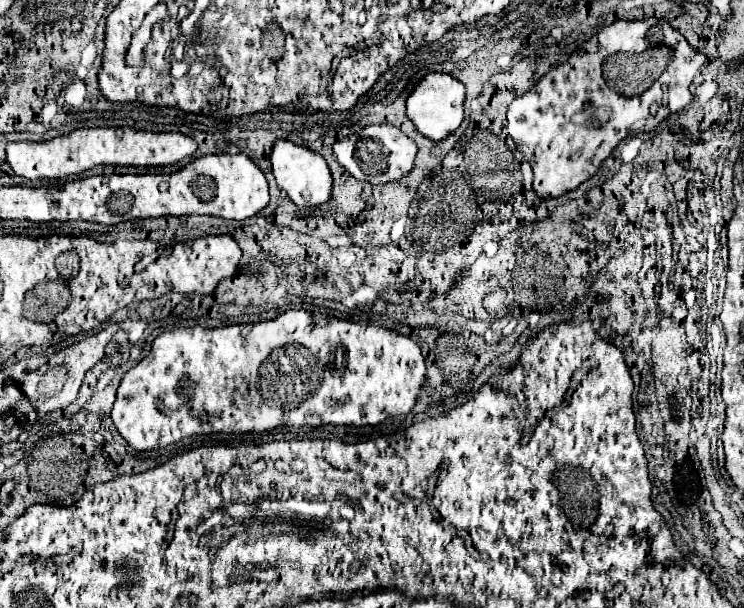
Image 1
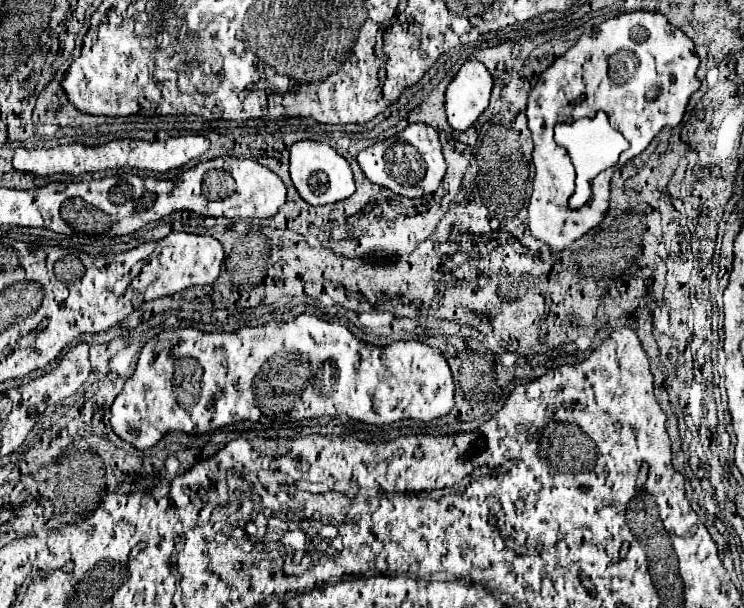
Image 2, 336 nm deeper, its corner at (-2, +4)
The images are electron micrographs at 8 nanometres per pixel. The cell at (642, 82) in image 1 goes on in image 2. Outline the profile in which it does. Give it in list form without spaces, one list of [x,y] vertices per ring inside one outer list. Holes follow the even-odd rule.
[[[642,9],[642,11],[632,11],[632,13],[622,13],[618,17],[612,17],[612,19],[604,21],[602,25],[598,25],[590,35],[582,35],[572,49],[568,49],[562,57],[558,57],[540,75],[538,85],[530,91],[528,111],[526,111],[528,113],[528,127],[534,137],[532,159],[534,159],[534,167],[536,167],[536,177],[532,183],[534,191],[532,191],[530,205],[528,205],[528,213],[530,213],[528,227],[530,227],[530,233],[536,239],[544,241],[552,253],[560,253],[560,251],[568,249],[570,243],[574,243],[576,239],[586,235],[590,229],[594,229],[604,219],[604,215],[608,211],[608,201],[610,201],[612,173],[616,169],[620,169],[628,159],[642,153],[650,145],[650,141],[660,133],[662,127],[676,127],[682,121],[688,99],[692,97],[692,93],[696,93],[700,89],[700,81],[696,77],[698,65],[700,65],[700,61],[696,57],[696,49],[694,49],[692,39],[684,31],[674,27],[662,13],[652,13],[652,11]],[[656,87],[658,87],[658,95],[656,95],[656,99],[650,99],[648,93],[654,91]],[[564,107],[566,107],[564,117],[572,117],[572,119],[596,115],[600,109],[606,111],[612,117],[612,125],[630,141],[630,149],[620,155],[618,165],[610,167],[608,171],[602,171],[592,181],[594,199],[584,209],[568,209],[568,199],[574,193],[574,179],[576,179],[574,165],[572,165],[566,149],[558,147],[554,141],[554,125],[564,119],[562,117]]]

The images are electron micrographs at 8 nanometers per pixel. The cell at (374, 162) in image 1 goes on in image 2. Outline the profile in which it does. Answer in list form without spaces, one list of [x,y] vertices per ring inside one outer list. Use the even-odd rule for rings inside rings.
[[[422,123],[408,125],[402,133],[360,151],[356,161],[372,183],[404,197],[424,197],[434,193],[446,175],[446,161],[442,155],[438,131]]]

